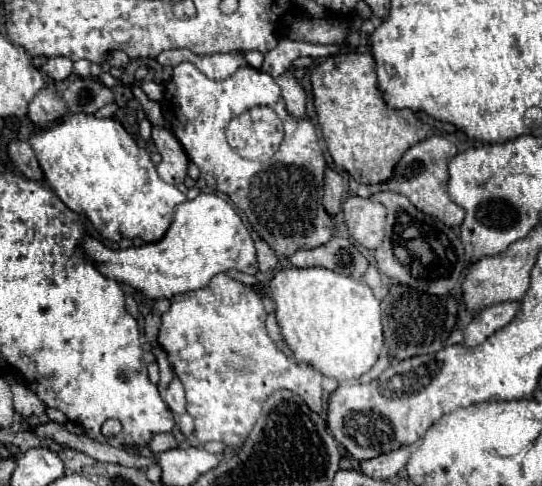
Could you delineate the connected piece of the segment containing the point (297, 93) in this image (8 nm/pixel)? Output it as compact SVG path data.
M288 68L282 76L276 78L278 86L282 88L282 98L286 100L286 108L294 118L302 118L306 110L306 92L302 84L296 80L294 70Z

